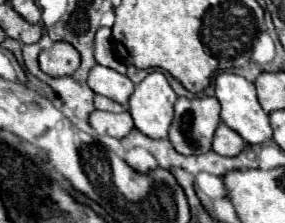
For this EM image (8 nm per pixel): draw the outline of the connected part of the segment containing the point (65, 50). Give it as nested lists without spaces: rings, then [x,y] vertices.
[[[54,42],[52,48],[40,52],[40,68],[50,76],[74,74],[80,66],[80,54],[68,42]]]

